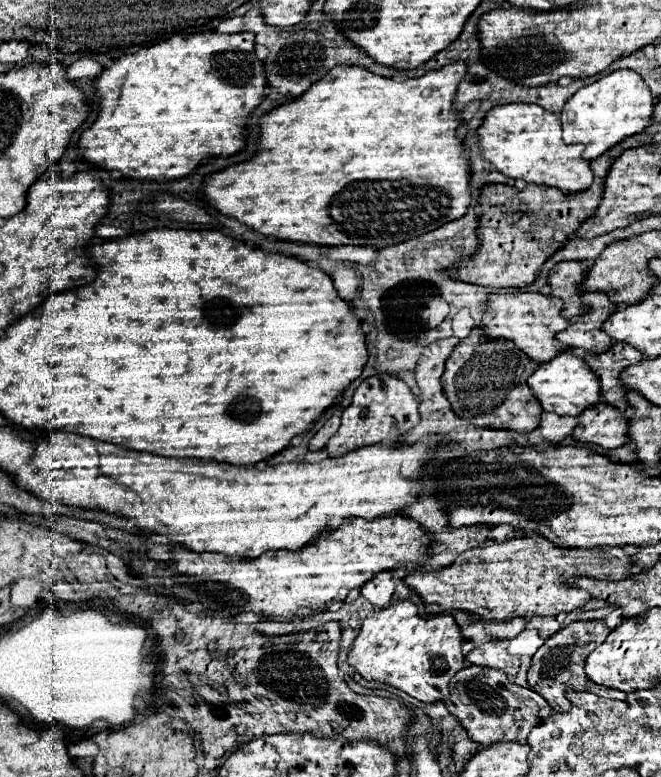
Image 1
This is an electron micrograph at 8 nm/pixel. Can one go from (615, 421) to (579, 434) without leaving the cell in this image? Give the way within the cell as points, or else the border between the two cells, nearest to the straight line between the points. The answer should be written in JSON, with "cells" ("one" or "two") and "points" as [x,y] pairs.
{"cells":"one","points":[[602,430],[595,427],[580,436]]}

